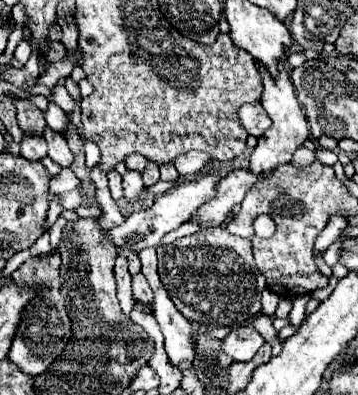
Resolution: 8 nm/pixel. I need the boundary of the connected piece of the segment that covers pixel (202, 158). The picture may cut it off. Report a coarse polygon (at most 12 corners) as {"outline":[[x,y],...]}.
{"outline":[[189,151],[175,159],[179,175],[199,173],[209,155]]}

